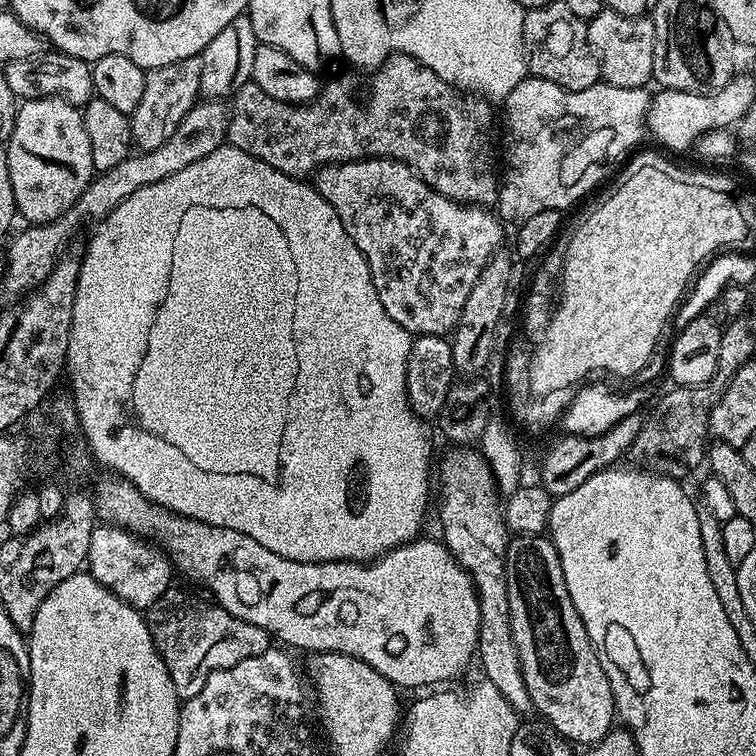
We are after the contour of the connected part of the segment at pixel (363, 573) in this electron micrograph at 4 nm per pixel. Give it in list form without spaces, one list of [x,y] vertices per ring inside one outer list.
[[[112,474],[107,477],[109,480],[104,480],[100,484],[100,497],[95,497],[94,507],[96,510],[96,515],[99,517],[103,523],[108,525],[116,525],[120,528],[124,528],[126,531],[132,533],[136,537],[143,537],[144,540],[151,542],[153,545],[159,545],[160,548],[163,549],[165,555],[168,556],[168,559],[171,560],[171,565],[173,569],[177,573],[180,572],[185,576],[188,580],[193,580],[196,584],[201,584],[204,588],[209,588],[210,591],[213,592],[211,595],[214,597],[215,603],[219,604],[220,607],[225,608],[230,614],[234,614],[240,620],[245,620],[246,622],[250,622],[254,626],[262,626],[262,630],[266,630],[273,637],[276,636],[281,645],[287,646],[289,649],[297,650],[296,648],[301,648],[304,651],[304,654],[319,654],[321,652],[337,652],[338,654],[346,654],[347,656],[353,656],[354,658],[358,658],[362,662],[366,662],[366,666],[370,666],[374,670],[378,670],[378,674],[382,674],[382,678],[386,678],[390,681],[390,683],[396,685],[397,689],[404,690],[404,688],[424,688],[420,690],[428,690],[433,686],[444,686],[447,680],[452,680],[455,676],[460,676],[464,671],[468,668],[468,663],[473,663],[474,657],[478,652],[478,645],[480,642],[480,600],[476,597],[476,587],[472,584],[472,580],[468,576],[468,572],[466,569],[460,565],[456,559],[450,554],[450,550],[439,540],[424,540],[425,538],[417,538],[412,541],[411,544],[403,544],[401,548],[395,548],[394,550],[390,550],[384,556],[378,557],[378,559],[371,562],[357,562],[354,560],[331,560],[330,562],[322,562],[321,564],[311,564],[310,562],[294,562],[293,560],[287,560],[286,558],[282,558],[278,554],[274,554],[274,550],[266,550],[266,546],[261,546],[259,542],[254,542],[254,538],[246,538],[246,534],[238,534],[238,530],[230,530],[229,528],[219,528],[218,526],[209,526],[208,524],[203,524],[200,520],[192,520],[189,516],[179,516],[176,512],[170,512],[166,508],[160,508],[156,504],[152,504],[149,502],[145,496],[138,489],[135,488],[128,480],[121,480],[119,476]]]

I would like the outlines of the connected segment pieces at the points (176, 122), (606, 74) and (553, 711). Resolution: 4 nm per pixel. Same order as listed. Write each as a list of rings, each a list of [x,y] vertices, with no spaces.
[[[199,56],[182,58],[182,62],[170,62],[170,66],[158,66],[145,71],[146,87],[138,110],[130,114],[132,121],[132,143],[140,152],[153,152],[178,130],[180,123],[190,114],[190,110],[201,99],[202,62]]]
[[[605,8],[587,21],[588,44],[600,62],[603,83],[623,88],[642,88],[652,80],[656,28],[647,15],[627,16]]]
[[[547,535],[517,536],[508,541],[506,550],[506,594],[510,598],[510,630],[514,634],[514,646],[518,650],[518,662],[522,666],[522,678],[532,699],[533,709],[545,716],[553,732],[573,745],[591,746],[606,738],[613,731],[616,703],[602,670],[596,647],[586,634],[586,626],[570,602],[570,590],[566,590],[566,578],[562,574],[562,562],[558,550]]]

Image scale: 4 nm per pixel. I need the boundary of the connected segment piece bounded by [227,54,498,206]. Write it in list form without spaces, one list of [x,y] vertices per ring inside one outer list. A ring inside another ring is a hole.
[[[393,54],[371,73],[372,85],[368,88],[368,101],[364,108],[356,104],[356,96],[352,93],[352,84],[348,80],[332,80],[323,85],[319,96],[316,96],[308,104],[283,104],[270,94],[266,94],[257,84],[251,82],[244,84],[230,100],[230,111],[228,114],[228,138],[227,143],[238,150],[246,150],[254,158],[274,166],[274,170],[282,170],[282,174],[297,178],[308,178],[315,173],[317,168],[324,167],[325,164],[345,164],[347,160],[366,160],[369,158],[383,158],[386,160],[400,160],[403,164],[409,164],[421,178],[427,182],[438,194],[442,194],[451,200],[457,200],[459,204],[469,206],[492,206],[498,200],[498,168],[496,172],[496,160],[498,164],[498,144],[492,141],[492,108],[493,105],[487,99],[481,98],[476,94],[461,94],[434,70],[423,68],[419,60],[410,58],[403,54]]]

